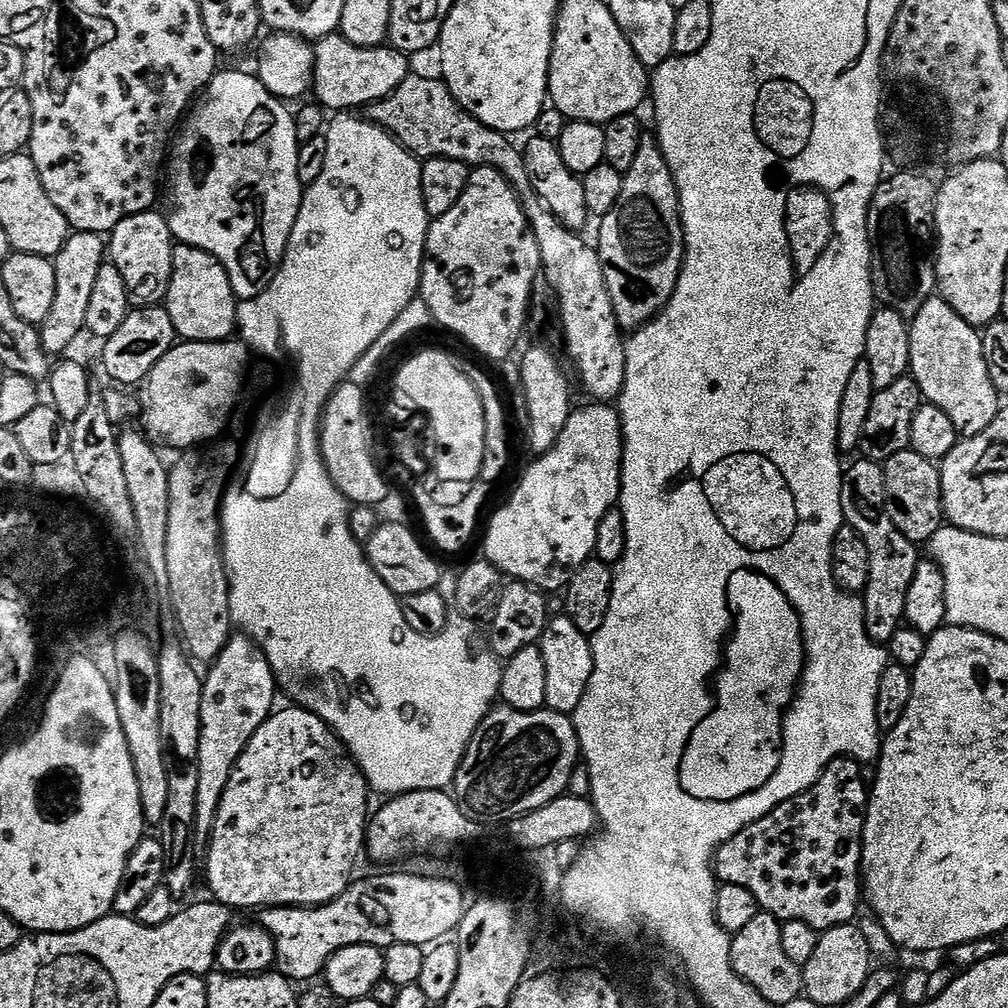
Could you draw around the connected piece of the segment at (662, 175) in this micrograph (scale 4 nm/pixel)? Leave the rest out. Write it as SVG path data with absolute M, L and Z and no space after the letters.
M646 134L638 158L624 173L622 194L614 210L599 217L600 237L594 247L600 253L604 285L610 294L621 329L635 330L668 305L678 286L684 265L684 228L680 225L680 199L668 163L660 155L656 137Z

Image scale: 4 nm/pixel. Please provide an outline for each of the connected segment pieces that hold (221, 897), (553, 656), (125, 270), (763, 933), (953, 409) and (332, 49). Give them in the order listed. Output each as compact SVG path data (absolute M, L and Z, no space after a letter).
M287 706L273 711L262 726L250 737L248 744L242 750L236 765L232 767L226 788L220 796L220 805L216 808L212 834L207 840L208 850L208 888L212 891L211 899L217 904L225 904L230 910L236 908L318 908L322 904L329 904L334 898L341 896L348 888L352 867L356 859L362 856L366 848L366 829L370 819L368 796L370 789L368 780L360 772L360 765L348 755L343 744L340 743L335 732L329 728L321 716L316 716L306 708Z
M563 614L553 615L549 619L548 625L544 627L544 633L541 634L538 647L540 653L542 654L542 662L546 664L546 698L544 699L544 708L549 712L563 712L565 714L571 714L575 712L578 702L582 702L582 694L586 694L586 686L590 682L592 677L592 671L594 670L594 658L592 657L592 642L589 637L586 637L582 634L582 630L578 630L578 626L574 626L574 622L570 622L570 618Z
M156 210L139 212L126 217L110 233L106 252L110 262L122 274L126 282L128 303L133 309L150 308L159 305L168 295L168 283L172 277L172 250L174 237L167 219Z
M757 911L756 916L750 918L750 922L746 922L746 926L742 926L742 930L732 936L730 958L736 973L747 984L754 986L754 990L758 990L758 994L762 994L766 1002L770 1002L773 1006L780 1004L790 1006L801 999L804 990L804 973L801 965L790 962L790 957L782 950L780 925L781 921L768 912Z
M938 294L918 310L910 322L910 375L920 387L920 395L950 418L960 438L977 436L994 422L1002 407L1002 397L990 382L986 370L984 337Z
M339 34L315 41L311 91L314 96L316 92L315 103L324 110L333 108L333 113L344 114L349 110L360 110L369 104L377 104L400 86L409 74L409 57L391 47L354 46L354 42Z

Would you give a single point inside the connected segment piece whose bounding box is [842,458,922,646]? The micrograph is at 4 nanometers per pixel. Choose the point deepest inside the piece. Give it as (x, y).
(893, 559)

